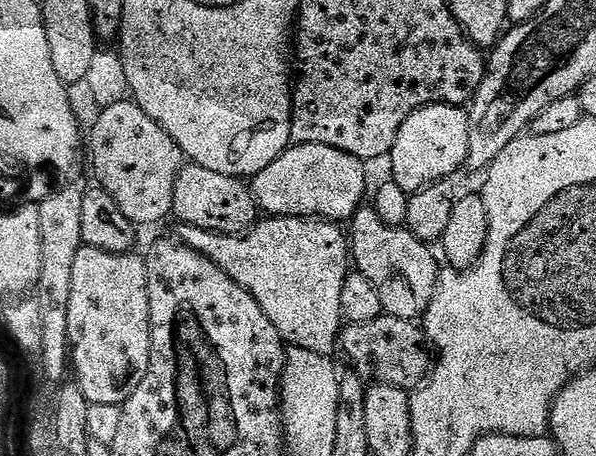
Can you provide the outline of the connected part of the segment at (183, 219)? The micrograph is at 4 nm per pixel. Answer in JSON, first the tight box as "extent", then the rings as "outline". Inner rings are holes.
{"extent":[172,164,258,233],"outline":[[[185,164],[174,183],[172,212],[177,222],[193,225],[207,233],[238,233],[252,228],[258,220],[258,206],[252,190],[241,178],[218,175],[206,167]]]}

